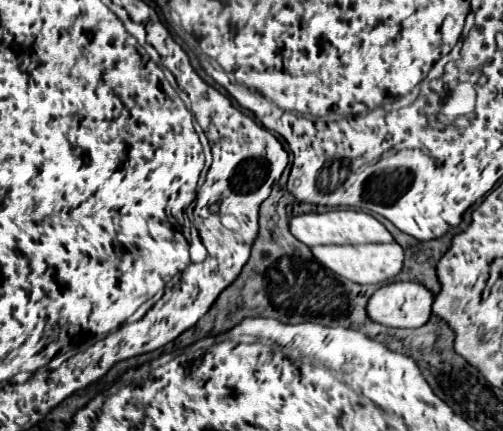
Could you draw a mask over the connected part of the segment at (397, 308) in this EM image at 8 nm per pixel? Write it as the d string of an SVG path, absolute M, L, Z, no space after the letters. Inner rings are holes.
M394 281L368 301L368 315L388 327L422 327L432 317L434 293L420 283Z

